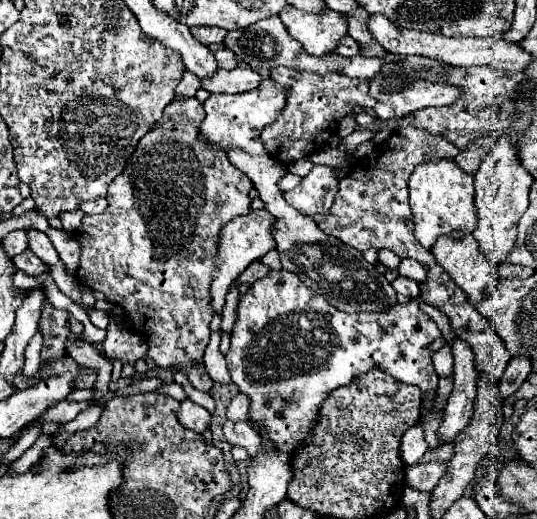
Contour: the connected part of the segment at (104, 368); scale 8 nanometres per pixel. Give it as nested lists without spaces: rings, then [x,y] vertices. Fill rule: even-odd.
[[[68,341],[66,343],[66,353],[82,367],[88,367],[96,371],[96,385],[94,385],[94,395],[90,397],[92,403],[100,401],[106,397],[106,383],[110,383],[110,373],[112,365],[86,341]]]

